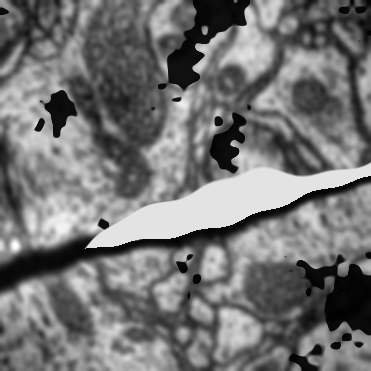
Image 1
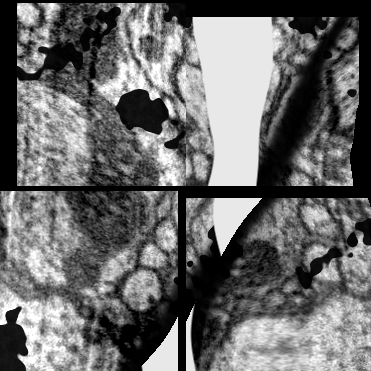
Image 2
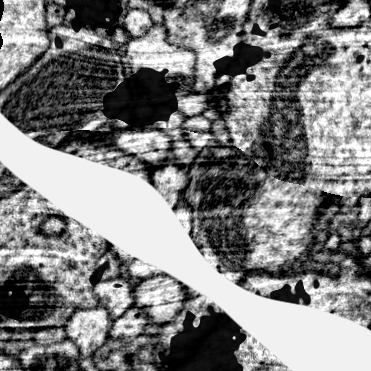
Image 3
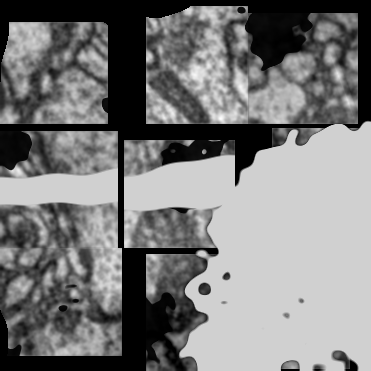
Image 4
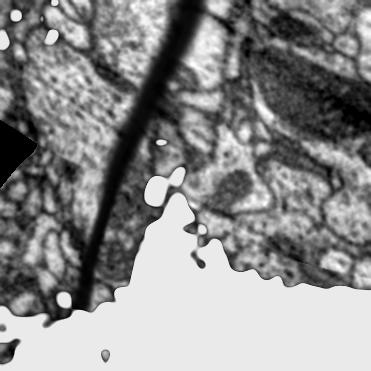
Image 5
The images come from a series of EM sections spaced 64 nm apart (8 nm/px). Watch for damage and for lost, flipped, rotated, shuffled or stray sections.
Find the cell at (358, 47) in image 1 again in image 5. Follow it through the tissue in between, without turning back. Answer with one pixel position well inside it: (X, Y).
(348, 45)

